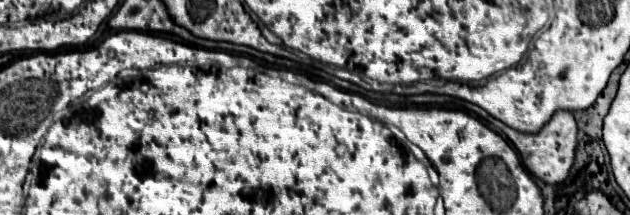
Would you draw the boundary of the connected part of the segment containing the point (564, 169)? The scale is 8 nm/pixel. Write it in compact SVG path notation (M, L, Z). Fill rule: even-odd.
M472 105L472 115L478 117L480 121L484 121L490 129L498 131L504 139L508 139L520 153L520 159L524 163L524 167L532 173L532 177L544 181L546 185L562 185L568 175L570 175L570 169L574 165L574 155L576 155L576 145L578 145L578 139L576 139L576 121L574 121L574 115L572 113L566 113L566 111L558 111L552 121L536 135L526 135L526 133L518 133L514 129L508 129L504 123L492 119L490 115L484 113L484 109L480 107L474 107Z

